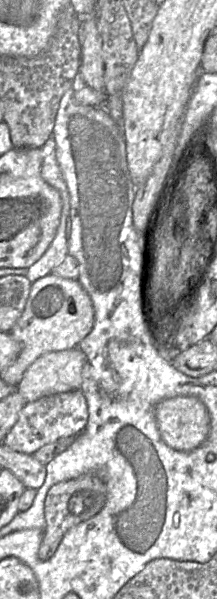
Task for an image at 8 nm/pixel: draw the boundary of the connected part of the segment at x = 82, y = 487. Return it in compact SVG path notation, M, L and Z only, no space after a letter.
M87 473L78 478L53 485L45 499L44 515L46 527L44 537L38 551L42 561L50 559L59 546L65 533L79 523L99 513L107 500L107 487L97 473Z

